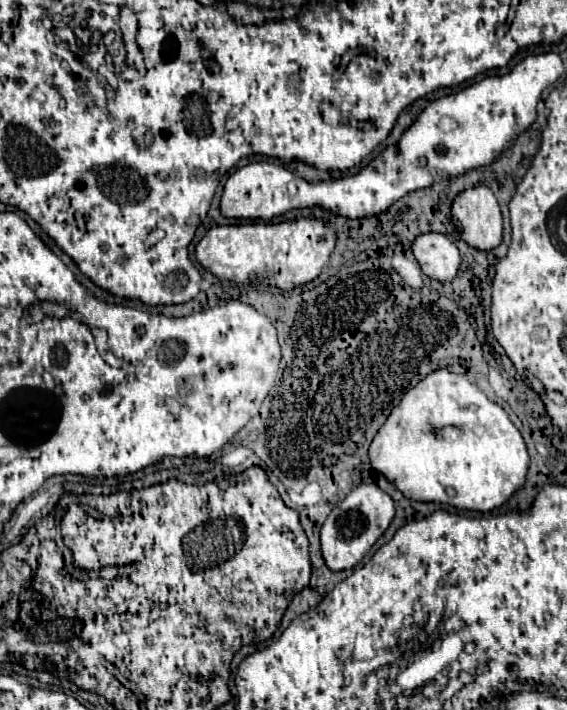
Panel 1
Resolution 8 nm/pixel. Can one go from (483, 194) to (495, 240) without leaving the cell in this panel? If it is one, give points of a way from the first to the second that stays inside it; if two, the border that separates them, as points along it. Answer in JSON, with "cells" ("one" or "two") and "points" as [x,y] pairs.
{"cells":"one","points":[[487,228]]}

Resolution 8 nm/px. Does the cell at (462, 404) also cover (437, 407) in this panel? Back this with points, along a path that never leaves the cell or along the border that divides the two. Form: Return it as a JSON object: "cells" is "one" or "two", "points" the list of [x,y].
{"cells":"one","points":[[462,403],[451,391]]}

